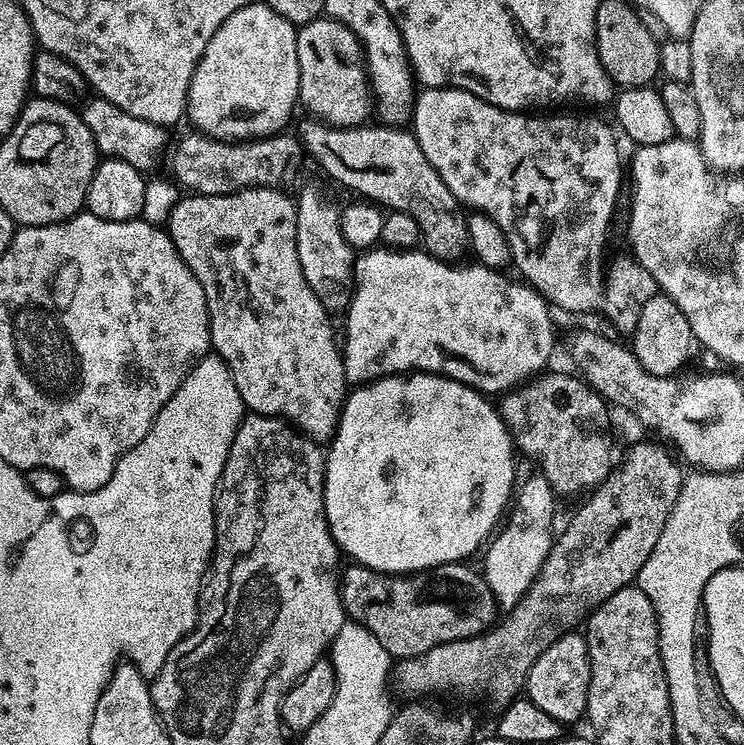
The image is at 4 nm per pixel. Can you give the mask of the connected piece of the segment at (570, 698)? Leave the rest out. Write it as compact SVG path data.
M569 630L556 641L530 666L528 677L524 680L527 699L540 707L545 714L550 714L560 724L571 726L575 720L583 721L588 710L590 694L590 654L588 642L579 631Z

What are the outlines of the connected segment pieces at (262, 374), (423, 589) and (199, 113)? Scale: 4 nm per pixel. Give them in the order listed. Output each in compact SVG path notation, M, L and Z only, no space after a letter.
M279 187L238 188L235 192L218 194L217 196L185 195L174 206L168 218L166 231L174 242L178 254L190 266L194 278L202 282L202 294L206 294L208 307L208 325L210 326L210 348L215 355L226 362L230 374L234 378L234 386L238 386L238 394L242 398L245 409L249 413L260 416L279 416L291 422L303 435L317 441L331 441L336 432L336 424L340 420L340 407L344 404L346 381L344 379L344 358L338 336L332 333L332 320L327 308L322 306L318 294L310 288L306 274L302 272L302 262L298 262L298 246L296 245L296 202Z
M355 562L349 563L340 574L340 597L347 619L366 626L366 630L370 630L370 634L374 634L374 638L378 638L378 642L382 642L382 646L386 646L386 650L394 658L421 656L426 650L439 644L477 636L493 623L492 615L498 612L498 605L483 575L477 569L475 572L474 569L467 568L468 566L464 562L443 564L437 568L429 568L427 572L402 577L375 572Z
M249 2L242 10L234 10L234 14L214 30L210 42L206 42L206 50L190 78L186 116L189 121L192 119L191 127L216 140L233 142L263 140L265 136L283 133L292 111L297 111L300 98L297 31L297 25L282 18L282 14L266 2Z

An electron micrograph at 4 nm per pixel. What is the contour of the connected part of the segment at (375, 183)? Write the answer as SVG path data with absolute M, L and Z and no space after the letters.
M315 118L305 119L305 124L298 131L298 139L303 151L312 155L312 160L332 180L337 180L344 188L349 188L352 194L367 198L385 209L393 212L405 212L418 222L420 239L423 247L431 256L441 258L460 258L468 247L468 218L465 209L450 194L450 186L438 178L438 170L430 166L426 154L422 154L422 146L418 146L416 136L410 130L400 126L389 126L383 122L369 123L367 126L354 128L334 128Z

